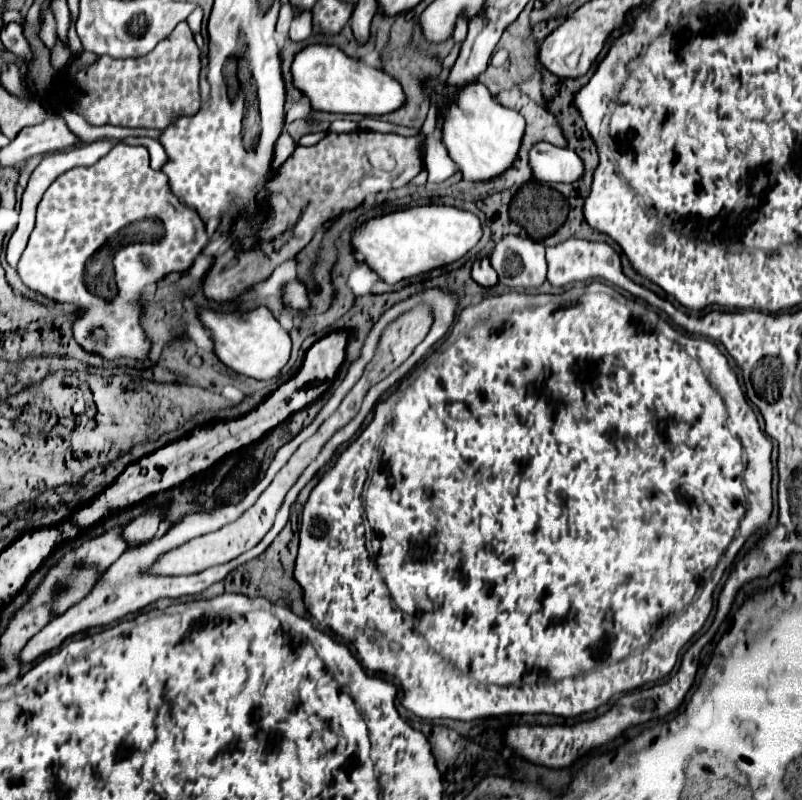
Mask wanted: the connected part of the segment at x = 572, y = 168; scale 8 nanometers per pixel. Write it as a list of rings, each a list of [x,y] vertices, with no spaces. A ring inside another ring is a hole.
[[[537,142],[529,152],[529,168],[539,182],[571,184],[583,176],[583,162],[569,148],[559,148],[549,142]]]

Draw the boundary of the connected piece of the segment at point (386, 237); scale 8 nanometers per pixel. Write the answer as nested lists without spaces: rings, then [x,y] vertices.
[[[427,204],[395,210],[363,222],[351,232],[351,246],[383,282],[397,284],[405,278],[459,260],[479,242],[481,234],[481,224],[475,214],[455,206]]]

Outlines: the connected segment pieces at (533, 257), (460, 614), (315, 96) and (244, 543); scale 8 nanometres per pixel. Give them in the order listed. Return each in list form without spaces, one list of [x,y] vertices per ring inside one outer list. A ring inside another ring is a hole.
[[[503,236],[491,252],[491,266],[507,288],[535,288],[545,282],[545,246],[531,238]]]
[[[593,282],[589,286],[573,286],[573,288],[579,288],[579,290],[565,290],[563,294],[557,294],[557,296],[555,294],[533,295],[527,292],[513,291],[501,296],[488,296],[480,303],[465,308],[460,313],[459,320],[455,323],[455,328],[451,330],[449,338],[437,348],[437,352],[427,356],[425,362],[421,362],[415,370],[411,370],[411,374],[405,376],[405,380],[399,382],[397,390],[387,400],[381,400],[375,406],[373,420],[337,456],[333,466],[321,476],[321,480],[311,490],[309,500],[303,508],[303,524],[299,530],[299,550],[297,550],[297,558],[295,558],[293,576],[303,590],[305,608],[309,610],[311,616],[317,618],[321,628],[331,628],[337,636],[345,638],[357,650],[357,656],[367,670],[381,672],[381,674],[397,678],[401,694],[403,694],[401,704],[407,710],[411,710],[413,714],[417,714],[419,718],[475,720],[475,718],[485,718],[485,716],[541,714],[541,712],[573,718],[573,716],[579,716],[579,714],[585,714],[585,712],[599,708],[601,704],[605,704],[615,694],[629,692],[629,690],[635,690],[647,682],[657,682],[657,680],[665,678],[673,670],[679,650],[705,624],[705,620],[713,608],[713,590],[715,590],[725,570],[734,562],[743,544],[756,535],[756,530],[767,526],[767,520],[771,516],[771,508],[773,508],[773,504],[771,504],[771,476],[773,476],[771,474],[771,470],[773,470],[771,450],[773,450],[773,444],[761,432],[757,416],[751,410],[751,406],[747,404],[745,394],[739,386],[737,374],[729,366],[727,358],[719,352],[719,348],[705,338],[689,338],[689,336],[683,336],[679,332],[673,332],[673,336],[667,336],[665,334],[667,322],[663,322],[653,310],[649,310],[637,302],[629,302],[626,297],[611,286],[601,284],[601,282]],[[365,518],[367,518],[369,528],[371,528],[371,544],[373,544],[371,554],[365,546],[365,540],[367,540]]]
[[[311,44],[299,50],[291,64],[291,76],[293,86],[309,98],[311,108],[323,112],[381,116],[395,112],[405,104],[405,94],[401,86],[389,74],[379,68],[365,66],[361,60],[349,58],[337,46],[329,44]]]
[[[341,404],[321,426],[319,430],[309,438],[305,440],[295,452],[293,456],[289,458],[289,462],[277,472],[277,476],[273,478],[273,482],[267,486],[267,490],[259,496],[259,500],[247,510],[243,512],[233,524],[227,524],[223,526],[221,530],[217,532],[209,532],[209,534],[203,534],[203,536],[197,536],[189,542],[185,542],[183,546],[167,552],[167,554],[161,554],[155,564],[151,566],[151,572],[153,574],[163,574],[163,576],[171,576],[171,574],[197,574],[205,568],[211,568],[211,566],[217,566],[217,564],[225,564],[227,560],[233,560],[235,556],[243,554],[245,550],[253,548],[255,544],[259,544],[259,540],[269,532],[269,528],[273,526],[273,520],[275,520],[275,514],[279,510],[279,504],[283,502],[283,496],[287,494],[287,490],[291,488],[291,484],[295,484],[295,480],[301,476],[303,468],[319,454],[321,446],[335,434],[335,430],[341,426],[341,424],[347,424],[347,420],[351,420],[355,416],[355,412],[359,412],[359,404]]]

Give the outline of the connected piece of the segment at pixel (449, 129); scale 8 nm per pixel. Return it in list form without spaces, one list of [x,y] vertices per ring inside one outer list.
[[[439,76],[423,80],[423,90],[429,92],[429,100],[435,104],[437,114],[443,116],[441,142],[445,144],[451,160],[459,166],[461,174],[469,182],[485,182],[507,166],[515,162],[515,152],[519,152],[521,136],[525,132],[525,120],[519,112],[501,106],[481,82],[465,82],[461,86],[451,86],[441,82]]]

